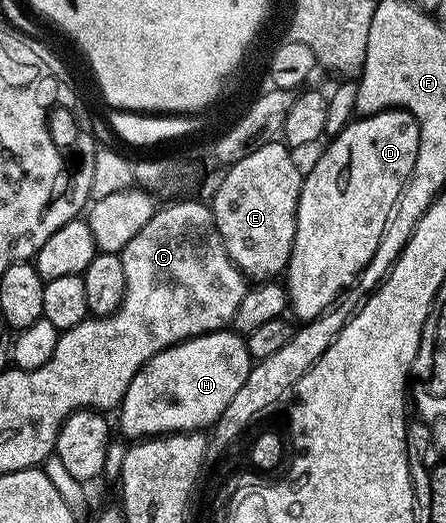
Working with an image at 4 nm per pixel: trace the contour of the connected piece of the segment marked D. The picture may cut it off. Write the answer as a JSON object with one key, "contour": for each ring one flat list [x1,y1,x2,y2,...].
{"contour":[[398,108,364,114,350,121,342,132,327,143,323,155,312,164,311,171,306,171,303,180,297,204,297,228,285,271,287,305,300,323,312,322,317,315,328,310,340,294,357,280,361,268,369,264,373,252,377,252,377,244,381,244,381,232,385,232,387,220,399,202,399,195,415,171,419,151,419,122,414,114]]}

